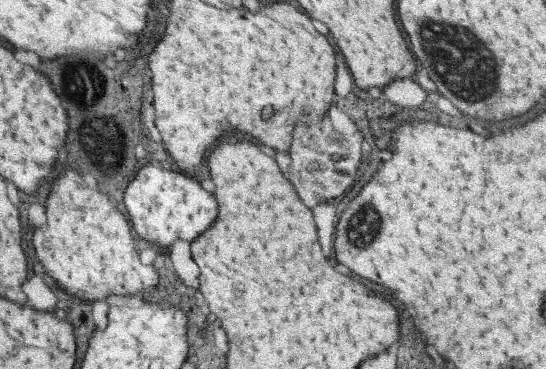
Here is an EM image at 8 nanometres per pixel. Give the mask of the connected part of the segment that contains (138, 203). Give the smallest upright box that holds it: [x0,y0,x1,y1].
[123,165,218,249]

